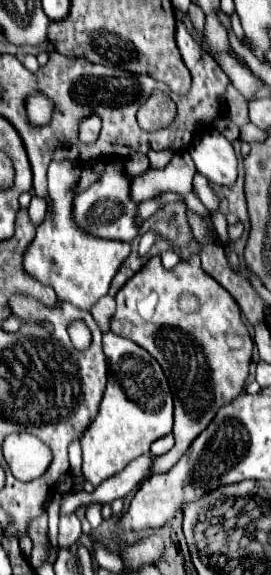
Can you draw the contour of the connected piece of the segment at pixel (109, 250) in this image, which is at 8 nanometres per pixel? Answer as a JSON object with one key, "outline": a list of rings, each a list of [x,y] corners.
{"outline":[[[52,161],[48,167],[48,191],[52,213],[36,231],[36,239],[24,253],[24,269],[44,285],[56,289],[60,301],[68,301],[80,309],[90,309],[102,295],[108,293],[110,281],[122,261],[130,255],[130,243],[92,237],[80,229],[72,217],[72,201],[80,179],[80,165],[74,161]]]}

